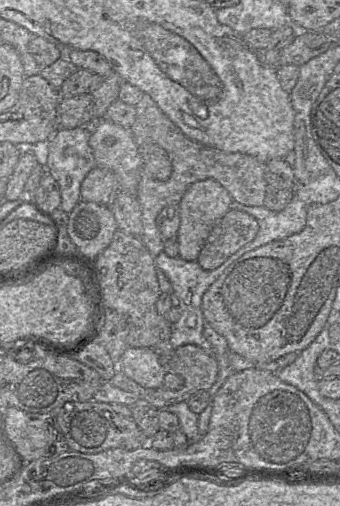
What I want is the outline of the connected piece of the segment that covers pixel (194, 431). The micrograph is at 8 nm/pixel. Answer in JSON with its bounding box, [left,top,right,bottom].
[165,400,213,445]

